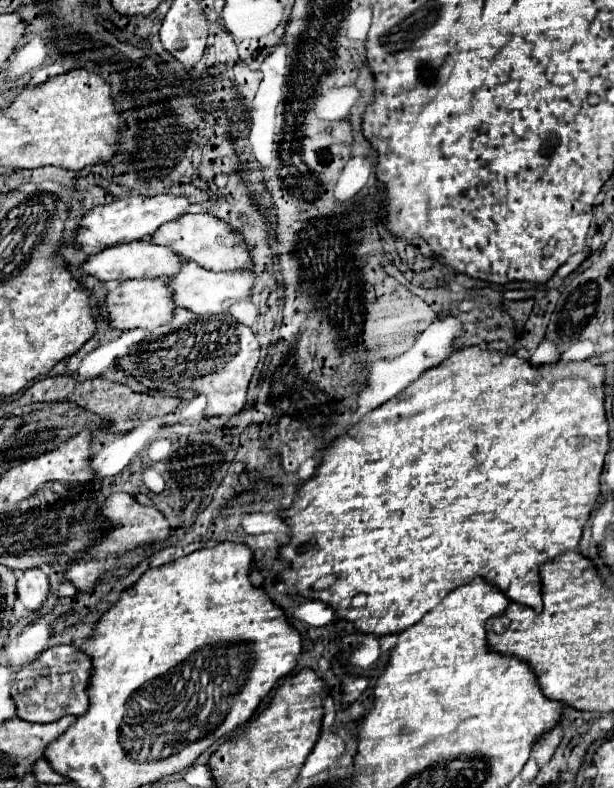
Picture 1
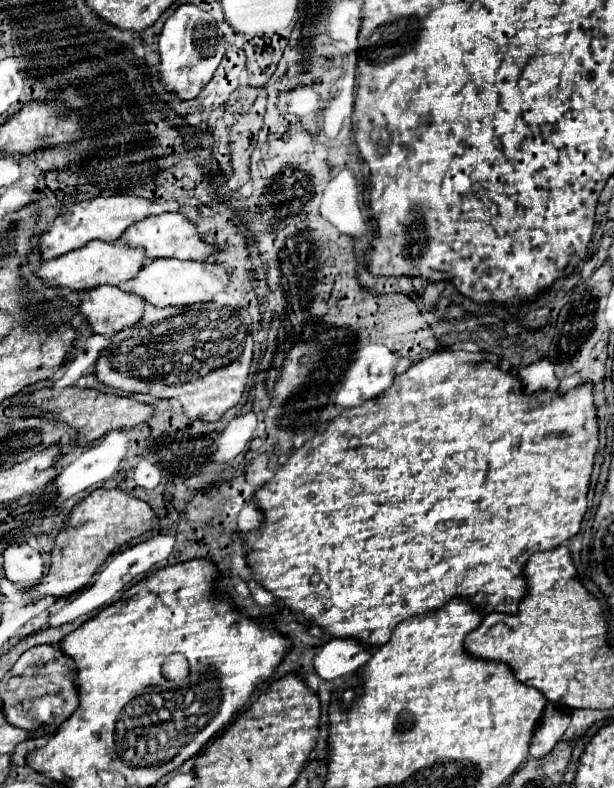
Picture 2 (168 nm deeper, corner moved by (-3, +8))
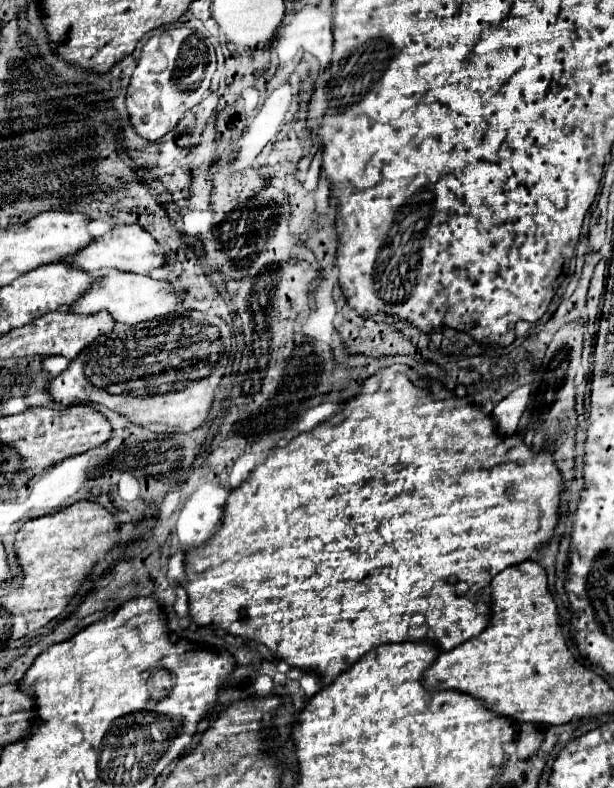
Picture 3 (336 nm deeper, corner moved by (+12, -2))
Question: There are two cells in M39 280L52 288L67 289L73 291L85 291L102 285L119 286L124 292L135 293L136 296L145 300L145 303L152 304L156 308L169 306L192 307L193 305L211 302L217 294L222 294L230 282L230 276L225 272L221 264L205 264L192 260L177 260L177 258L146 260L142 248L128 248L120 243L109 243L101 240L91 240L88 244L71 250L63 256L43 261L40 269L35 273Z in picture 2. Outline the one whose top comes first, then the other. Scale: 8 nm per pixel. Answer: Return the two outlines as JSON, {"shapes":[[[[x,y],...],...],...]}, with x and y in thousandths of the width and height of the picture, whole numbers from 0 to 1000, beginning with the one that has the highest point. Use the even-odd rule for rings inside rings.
{"shapes":[[[[148,305],[143,310],[116,317],[103,325],[70,331],[57,349],[77,364],[132,371],[166,362],[194,363],[223,350],[236,331],[238,326],[231,315],[208,315],[192,307]]],[[[288,327],[238,330],[225,349],[194,360],[195,368],[220,372],[221,376],[254,391],[275,388],[313,390],[314,387],[344,383],[353,373],[362,373],[375,358],[375,350],[360,335],[334,335],[313,330]]]]}

